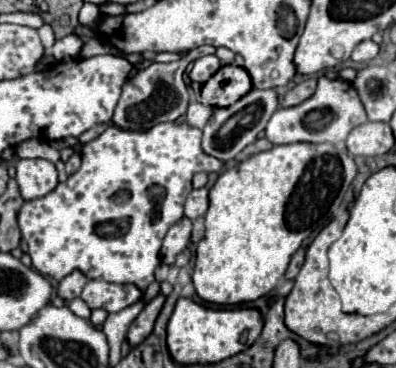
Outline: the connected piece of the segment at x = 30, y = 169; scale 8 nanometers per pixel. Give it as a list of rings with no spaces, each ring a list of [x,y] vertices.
[[[18,159],[16,181],[26,201],[40,199],[58,185],[58,171],[46,159]]]

